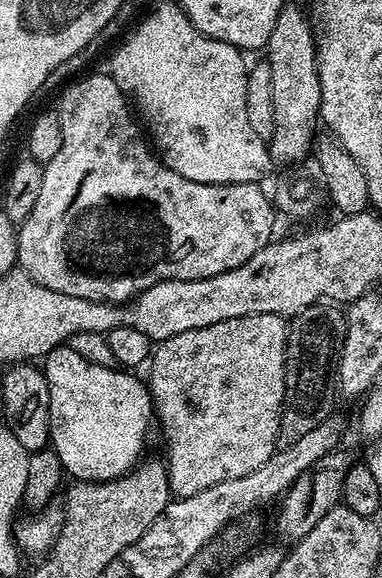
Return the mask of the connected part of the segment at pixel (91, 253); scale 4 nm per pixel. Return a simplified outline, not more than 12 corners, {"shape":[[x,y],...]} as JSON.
{"shape":[[111,73],[60,98],[34,281],[123,304],[273,241],[264,186],[178,176]]}

